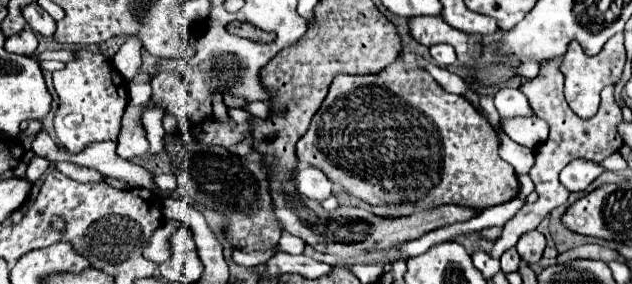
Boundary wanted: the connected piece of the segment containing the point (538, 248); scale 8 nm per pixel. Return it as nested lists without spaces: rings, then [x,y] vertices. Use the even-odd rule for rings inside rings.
[[[530,231],[528,235],[522,235],[522,241],[518,241],[516,245],[522,261],[526,261],[528,265],[534,265],[542,259],[544,247],[546,247],[546,239],[540,231]]]

